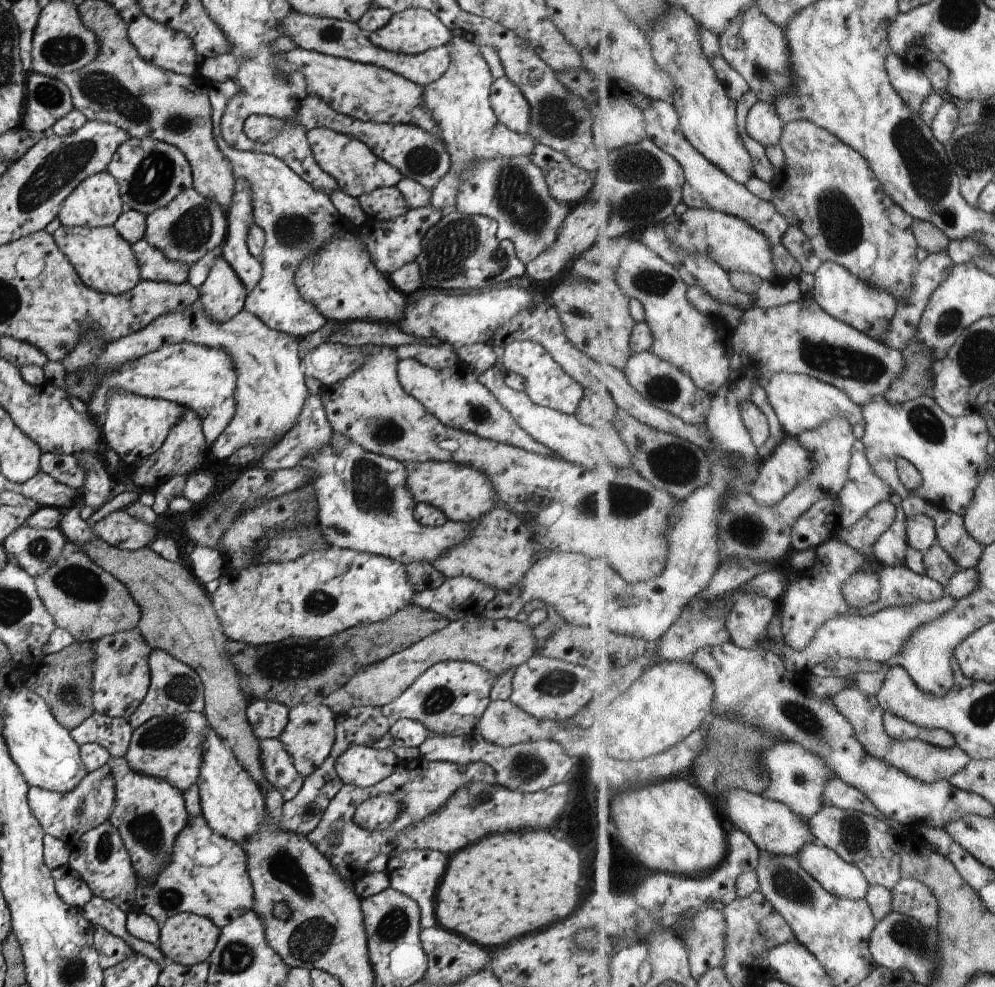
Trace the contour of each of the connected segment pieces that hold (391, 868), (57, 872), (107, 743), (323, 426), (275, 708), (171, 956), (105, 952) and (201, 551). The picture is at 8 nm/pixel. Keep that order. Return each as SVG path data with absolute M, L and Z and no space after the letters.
M432 849L414 850L389 856L384 871L388 875L390 887L409 896L418 904L421 913L421 929L437 926L436 890L446 872L449 859L450 857L443 852Z
M68 864L51 871L58 896L70 906L82 908L93 897L88 885L81 879L78 872L70 868Z
M96 712L70 731L70 736L81 747L86 743L98 743L111 757L122 757L129 749L132 725L122 717L109 717Z
M315 389L306 397L304 406L298 415L298 420L294 424L294 428L275 443L266 454L262 454L262 458L259 461L260 470L277 471L298 467L300 460L308 452L312 452L312 450L314 452L320 452L320 448L326 446L328 440L332 438L332 433L333 428L327 419L319 389Z
M279 701L249 702L245 715L258 740L279 738L289 719L289 706Z
M180 913L161 925L159 945L169 962L193 967L209 960L220 932L208 917Z
M95 926L94 946L98 950L100 966L103 970L116 966L118 962L126 960L131 948L120 937L110 934L102 926Z
M208 546L195 547L194 552L191 553L191 560L190 571L203 586L219 578L226 567L222 554L217 549Z

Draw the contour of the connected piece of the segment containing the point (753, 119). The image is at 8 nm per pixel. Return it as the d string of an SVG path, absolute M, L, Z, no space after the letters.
M761 100L748 118L749 135L765 147L781 145L788 122L780 115L777 105Z

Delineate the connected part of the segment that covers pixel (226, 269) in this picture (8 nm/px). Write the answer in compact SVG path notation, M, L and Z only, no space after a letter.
M222 256L198 289L205 313L215 321L230 320L244 309L247 288Z

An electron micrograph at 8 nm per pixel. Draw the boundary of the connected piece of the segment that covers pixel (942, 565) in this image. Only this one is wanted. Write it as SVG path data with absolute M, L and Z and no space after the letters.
M941 541L924 554L924 562L927 574L944 586L950 586L952 578L962 571L958 560L942 546Z

